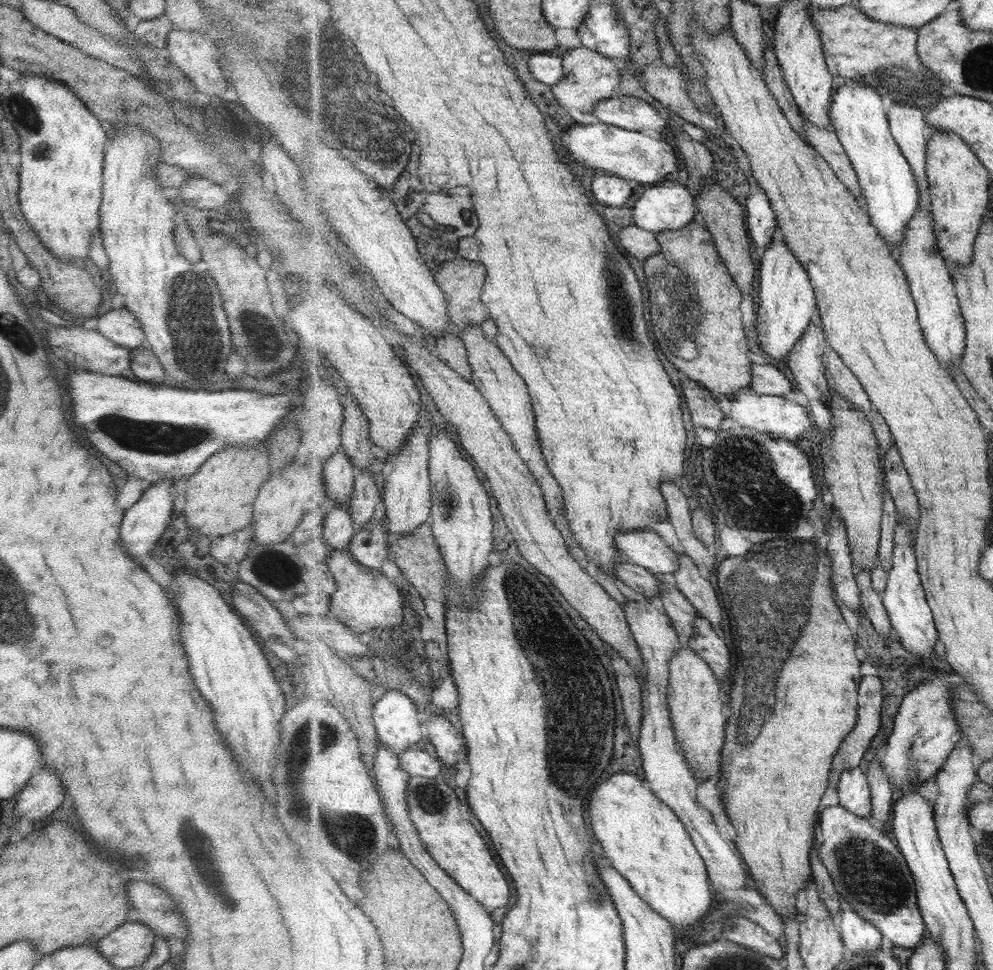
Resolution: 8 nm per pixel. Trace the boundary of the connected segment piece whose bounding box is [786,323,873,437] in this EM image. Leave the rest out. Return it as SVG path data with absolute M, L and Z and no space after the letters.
M822 323L807 328L805 334L799 339L798 345L788 355L786 366L791 370L796 382L796 389L800 390L809 399L811 410L815 416L815 426L823 437L830 437L832 431L832 408L830 394L832 389L841 393L851 406L857 406L859 412L869 414L873 408L869 393L865 390L855 373L845 364L839 353L829 346Z

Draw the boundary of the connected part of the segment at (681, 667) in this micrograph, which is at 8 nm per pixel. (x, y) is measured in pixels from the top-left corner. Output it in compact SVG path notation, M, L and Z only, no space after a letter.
M682 640L683 649L670 663L668 704L676 741L691 765L695 778L702 782L721 770L722 748L726 743L727 733L721 700L721 690L724 687L710 664L691 649L687 640Z

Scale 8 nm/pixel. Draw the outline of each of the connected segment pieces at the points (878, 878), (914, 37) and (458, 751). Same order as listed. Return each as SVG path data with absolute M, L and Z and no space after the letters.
M861 768L843 771L836 786L838 804L825 807L818 824L818 851L829 869L837 892L867 921L874 924L894 946L910 948L927 936L918 905L916 881L906 857L885 831L873 823L872 790Z
M811 2L809 5L810 16L820 32L827 66L835 76L847 81L865 81L893 102L903 101L923 110L932 109L942 100L939 90L944 84L922 63L918 53L919 28L873 20L855 4L834 9L819 8Z
M443 714L426 720L429 736L427 740L436 747L436 755L445 766L455 766L468 760L468 746L463 734L455 730L449 718Z

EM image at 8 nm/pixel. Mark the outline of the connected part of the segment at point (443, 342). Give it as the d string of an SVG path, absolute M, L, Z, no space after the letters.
M449 335L436 338L438 357L465 377L465 380L473 382L474 374L468 361L468 348L460 336Z

